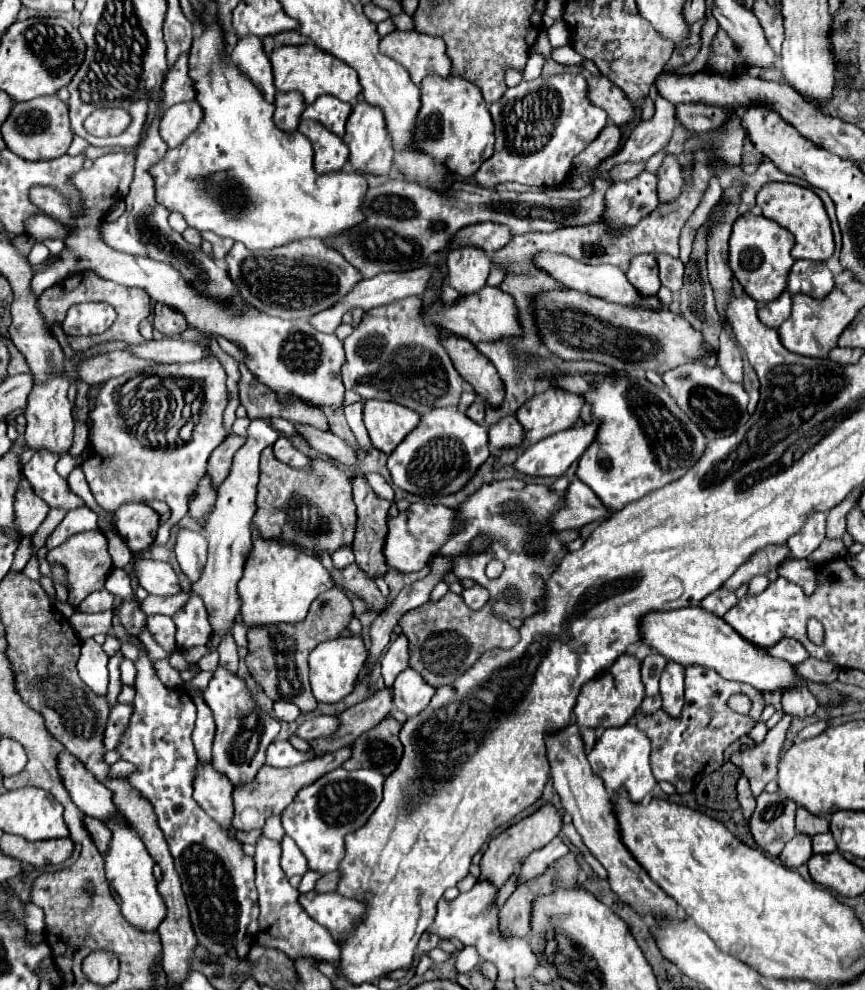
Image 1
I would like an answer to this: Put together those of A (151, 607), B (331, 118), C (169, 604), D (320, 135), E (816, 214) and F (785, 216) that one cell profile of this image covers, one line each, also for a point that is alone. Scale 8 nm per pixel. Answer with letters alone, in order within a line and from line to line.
A C
B
D
E F

